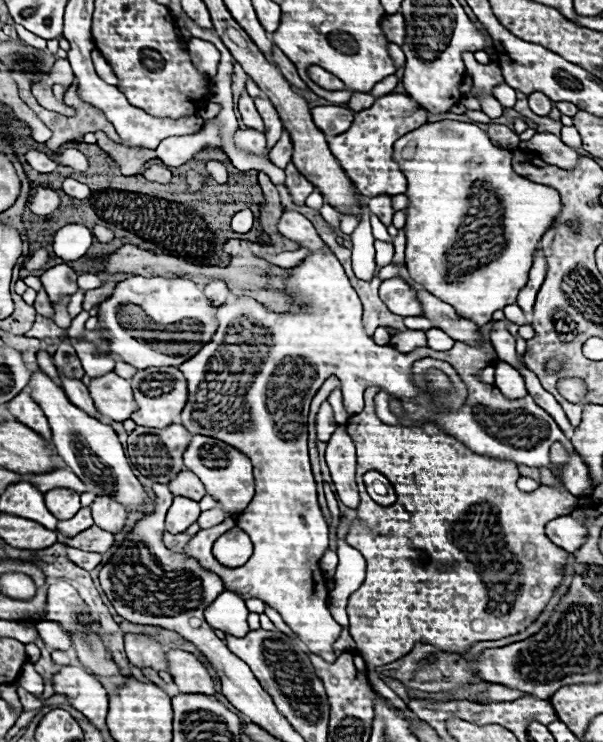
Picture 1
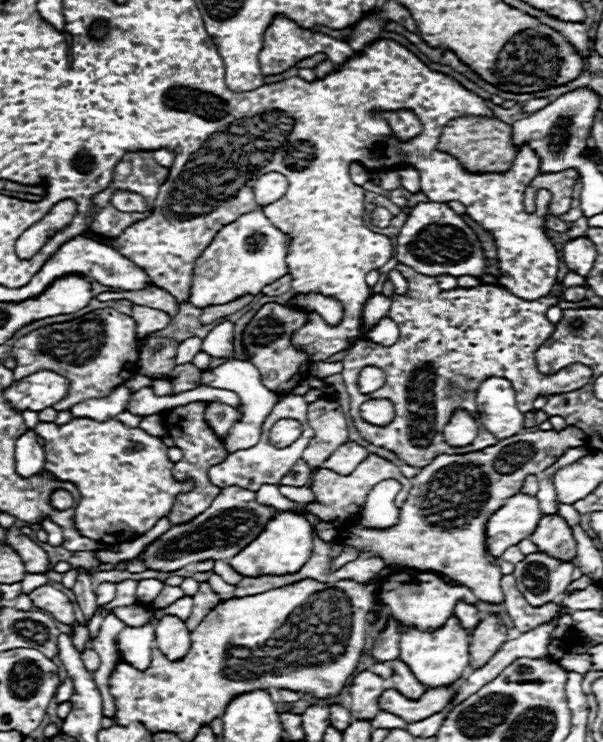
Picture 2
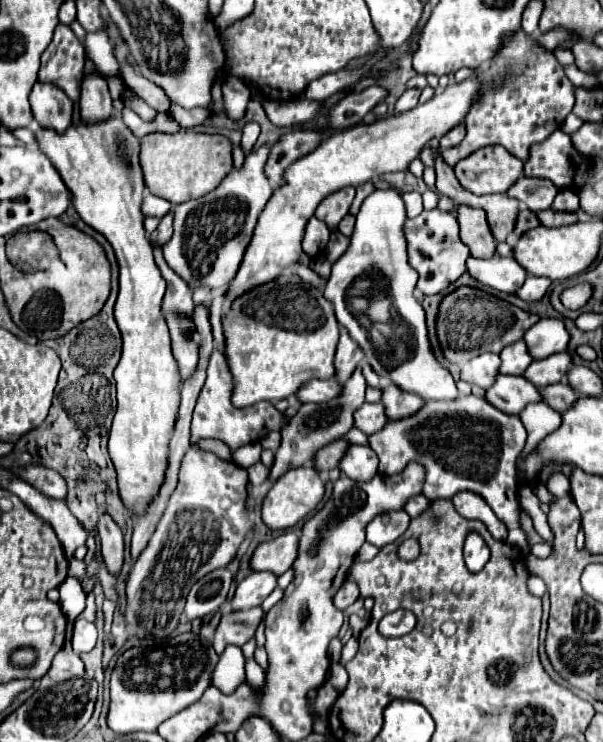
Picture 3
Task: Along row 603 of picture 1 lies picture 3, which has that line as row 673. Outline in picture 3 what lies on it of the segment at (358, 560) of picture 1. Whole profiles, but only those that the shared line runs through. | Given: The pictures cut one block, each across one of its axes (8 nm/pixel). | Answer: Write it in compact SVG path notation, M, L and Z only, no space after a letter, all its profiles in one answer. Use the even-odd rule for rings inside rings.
M332 664L332 670L330 670L330 678L328 678L334 686L340 686L340 688L346 688L348 684L348 672L344 670L342 664ZM342 682L342 684L338 684Z

